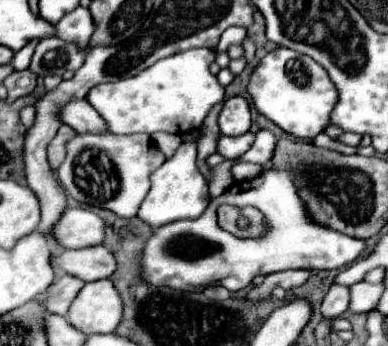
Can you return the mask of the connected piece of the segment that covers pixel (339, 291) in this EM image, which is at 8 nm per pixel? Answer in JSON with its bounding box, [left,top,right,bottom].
[320,285,350,319]

